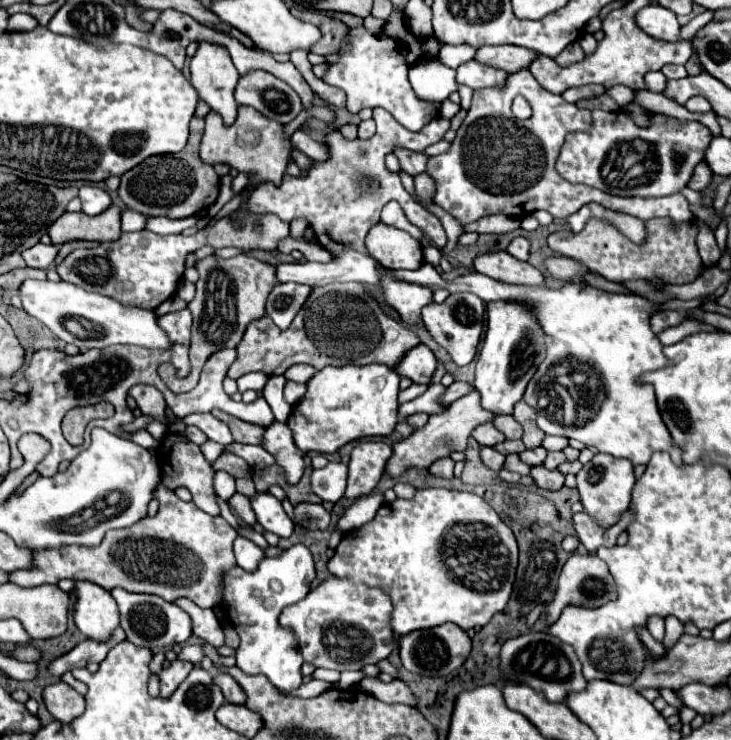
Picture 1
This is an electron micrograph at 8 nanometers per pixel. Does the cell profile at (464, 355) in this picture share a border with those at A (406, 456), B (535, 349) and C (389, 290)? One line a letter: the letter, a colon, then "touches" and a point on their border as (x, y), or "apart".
A: apart
B: touches (484, 330)
C: touches (421, 316)

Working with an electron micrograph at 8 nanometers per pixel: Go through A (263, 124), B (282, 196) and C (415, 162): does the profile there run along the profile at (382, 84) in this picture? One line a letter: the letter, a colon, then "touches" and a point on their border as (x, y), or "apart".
A: apart
B: touches (408, 128)
C: apart

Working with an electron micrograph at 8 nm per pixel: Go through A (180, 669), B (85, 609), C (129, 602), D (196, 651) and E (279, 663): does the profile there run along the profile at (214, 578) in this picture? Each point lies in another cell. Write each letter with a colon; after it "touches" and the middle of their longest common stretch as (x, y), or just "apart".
A: apart
B: touches (94, 584)
C: touches (142, 593)
D: apart
E: touches (224, 583)

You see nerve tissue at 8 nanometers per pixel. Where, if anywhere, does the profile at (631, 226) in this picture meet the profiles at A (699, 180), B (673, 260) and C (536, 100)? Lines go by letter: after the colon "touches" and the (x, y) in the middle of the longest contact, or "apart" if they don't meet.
A: apart
B: touches (626, 235)
C: touches (628, 214)

